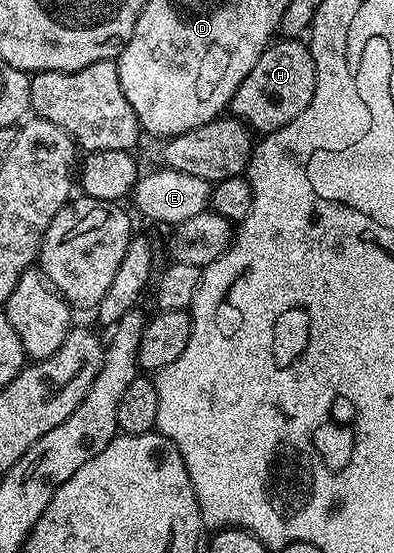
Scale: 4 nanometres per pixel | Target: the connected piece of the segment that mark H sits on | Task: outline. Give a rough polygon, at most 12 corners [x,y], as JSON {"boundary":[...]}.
{"boundary":[[269,44],[228,109],[265,135],[309,107],[311,48]]}

